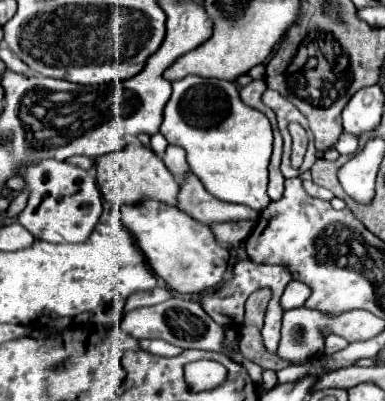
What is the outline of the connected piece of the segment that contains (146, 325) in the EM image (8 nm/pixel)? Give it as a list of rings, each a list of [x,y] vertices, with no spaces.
[[[172,297],[172,299],[168,299],[164,303],[158,303],[158,305],[134,309],[134,311],[124,315],[120,327],[126,329],[126,333],[130,333],[136,339],[164,339],[164,341],[168,341],[172,345],[182,347],[182,349],[220,351],[220,353],[232,357],[234,361],[238,361],[240,365],[244,365],[256,383],[262,381],[262,369],[258,365],[254,365],[252,361],[244,359],[240,355],[240,351],[228,351],[228,349],[222,347],[222,339],[224,339],[222,327],[212,321],[212,317],[202,309],[202,305],[198,305],[198,301],[188,301],[188,299]]]

